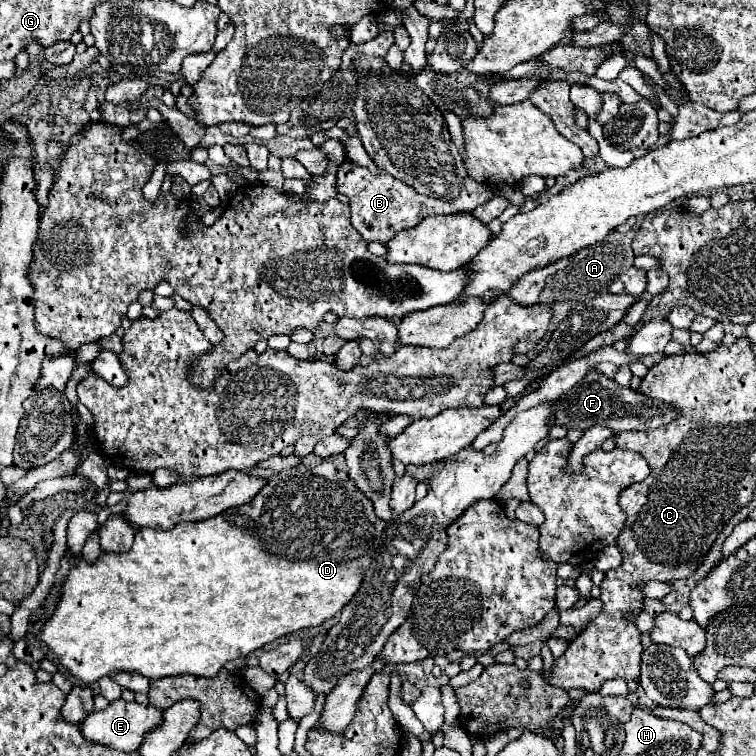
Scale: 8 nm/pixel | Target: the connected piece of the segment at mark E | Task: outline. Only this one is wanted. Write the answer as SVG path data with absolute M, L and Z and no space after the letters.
M119 698L119 700L113 700L105 710L91 712L83 720L81 734L91 744L101 744L105 748L119 750L119 752L135 752L143 742L143 734L161 722L161 714L163 714L161 708L143 706L139 702L125 702L123 698Z

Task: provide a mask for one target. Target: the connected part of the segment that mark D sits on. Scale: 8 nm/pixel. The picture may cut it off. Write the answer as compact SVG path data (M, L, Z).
M321 462L315 468L307 468L303 464L297 464L295 468L281 470L279 474L269 478L269 484L255 496L253 502L229 508L215 518L201 520L201 522L179 522L171 530L155 530L155 528L139 528L135 532L135 542L131 550L123 554L115 552L101 552L101 556L95 562L85 562L83 556L73 556L75 566L69 570L67 578L61 584L61 598L55 606L55 612L51 618L43 624L41 632L37 634L37 640L47 644L47 648L53 652L55 662L67 670L71 676L79 678L85 684L99 682L105 676L113 676L117 672L137 672L151 680L165 678L165 676L181 676L181 674L193 674L193 676L205 676L213 678L229 660L247 656L249 652L273 642L279 636L285 636L295 630L319 626L323 620L333 618L337 612L343 610L343 606L353 598L353 594L359 590L361 578L365 570L371 564L371 554L375 546L379 544L379 536L383 532L385 524L375 518L375 512L371 508L371 502L355 490L355 482L345 474L335 470L331 462Z

